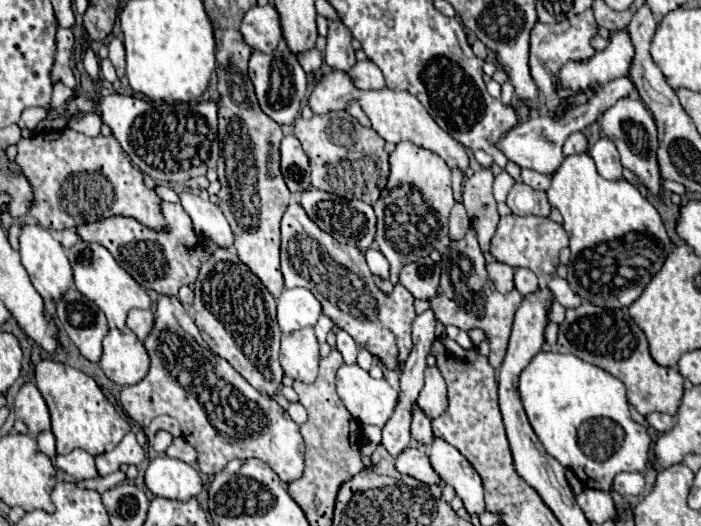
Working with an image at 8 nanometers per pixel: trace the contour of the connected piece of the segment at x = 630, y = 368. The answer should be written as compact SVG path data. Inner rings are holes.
M592 303L566 309L566 319L560 323L558 331L558 351L572 353L618 377L626 385L630 405L634 405L640 415L648 415L652 411L674 415L678 411L680 397L684 395L684 377L676 369L660 367L650 357L646 335L632 321L628 311L606 309Z

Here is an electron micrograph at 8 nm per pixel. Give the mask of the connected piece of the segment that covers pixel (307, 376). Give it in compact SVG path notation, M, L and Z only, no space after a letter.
M304 327L296 333L282 335L280 365L288 377L312 383L318 375L318 361L318 341L312 327Z

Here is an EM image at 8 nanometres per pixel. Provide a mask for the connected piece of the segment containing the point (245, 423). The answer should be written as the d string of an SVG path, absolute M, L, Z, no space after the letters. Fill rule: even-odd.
M176 297L156 299L154 327L144 339L150 357L148 375L120 393L120 403L140 427L148 427L156 415L178 419L184 439L198 451L204 475L220 473L232 459L256 457L264 461L284 483L304 471L304 439L298 423L272 399L260 395L226 361L214 355L202 339L194 319ZM228 391L228 393L226 393Z

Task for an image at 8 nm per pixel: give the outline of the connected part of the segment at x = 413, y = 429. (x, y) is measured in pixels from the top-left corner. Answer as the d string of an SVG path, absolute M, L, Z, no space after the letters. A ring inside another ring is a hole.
M414 405L412 407L412 425L410 425L410 433L412 437L422 443L422 445L430 445L434 435L432 435L432 427L430 427L430 419L426 417L426 413Z

